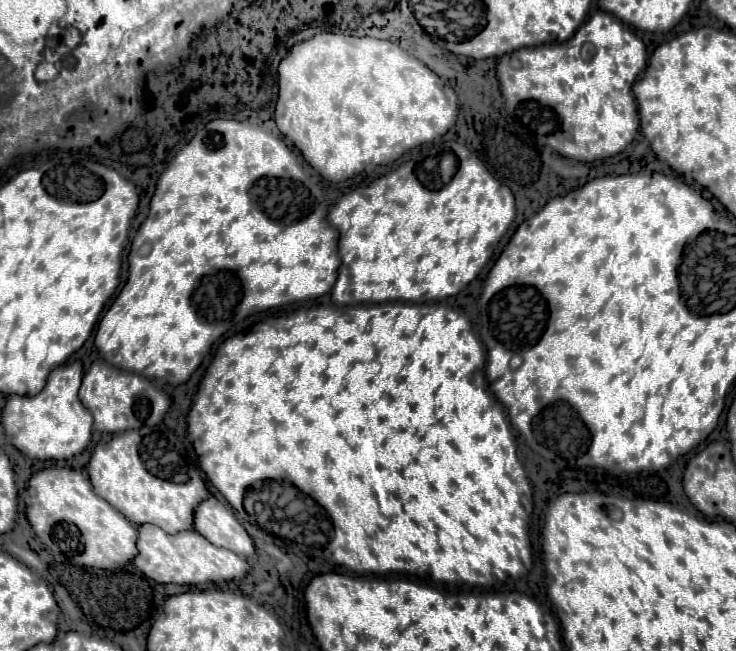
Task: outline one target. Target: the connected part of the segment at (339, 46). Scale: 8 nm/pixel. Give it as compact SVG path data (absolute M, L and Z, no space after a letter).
M317 33L315 37L295 43L289 49L289 53L281 59L281 63L277 67L277 75L279 75L279 97L275 103L275 123L277 123L279 131L287 139L291 139L293 145L301 151L303 159L327 181L335 181L335 183L345 181L345 179L361 173L367 165L383 165L383 163L395 161L405 151L445 135L457 121L457 95L453 93L453 89L449 85L445 85L427 65L423 65L421 61L417 61L413 55L409 55L407 51L403 51L399 45L395 45L391 41L383 41L383 39L375 39L375 37L353 37L353 35L341 35L341 33Z

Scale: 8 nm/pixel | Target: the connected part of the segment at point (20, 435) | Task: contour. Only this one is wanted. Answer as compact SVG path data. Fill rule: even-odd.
M71 361L55 367L49 373L47 385L43 387L41 393L33 397L7 395L5 407L1 411L1 425L5 435L23 455L45 461L45 459L71 459L85 451L85 447L91 441L93 417L77 397L81 379L83 379L81 361Z

